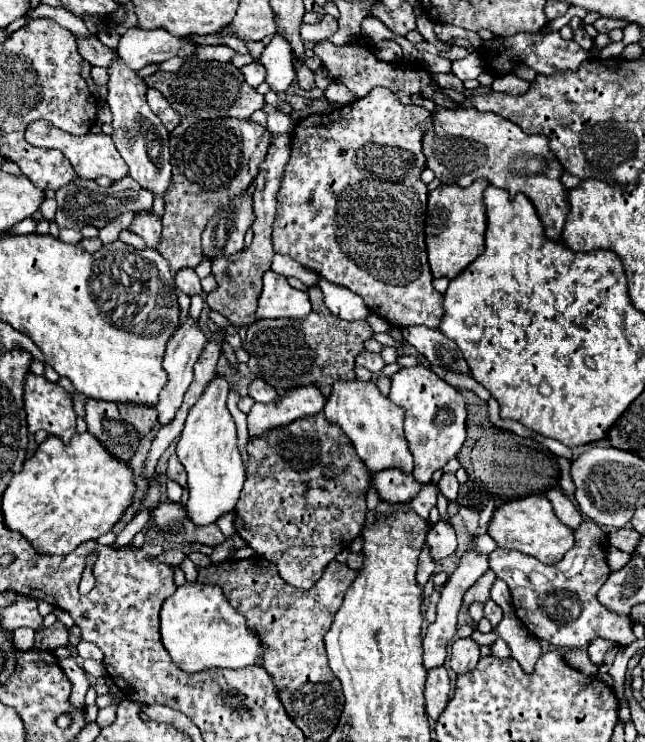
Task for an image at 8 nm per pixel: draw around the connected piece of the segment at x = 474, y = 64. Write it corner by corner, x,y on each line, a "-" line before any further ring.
472,52
468,54
466,58
462,60
456,60
452,62
452,72
464,82
468,78
478,78
482,72
484,72
484,60
478,52

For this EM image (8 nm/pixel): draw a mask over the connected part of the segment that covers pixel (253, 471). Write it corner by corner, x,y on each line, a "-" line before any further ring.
324,412
272,428
262,438
250,438
246,452
248,478
234,510
236,534
260,556
270,560
286,584
308,590
320,580
334,556
348,548
360,534
366,518
368,470
354,452
348,436
336,424
330,424

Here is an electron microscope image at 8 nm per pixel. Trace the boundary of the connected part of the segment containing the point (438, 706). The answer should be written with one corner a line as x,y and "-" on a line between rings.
440,666
440,668
428,670
424,698
426,698
426,714
430,718
438,720
438,716
448,704
448,692
450,692
450,680
448,680
446,668

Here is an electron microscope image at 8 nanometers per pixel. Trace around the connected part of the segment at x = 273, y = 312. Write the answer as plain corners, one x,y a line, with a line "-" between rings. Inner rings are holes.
272,270
262,276
262,294
258,298
258,320
262,318
304,318
312,310
306,292
292,288
286,276

